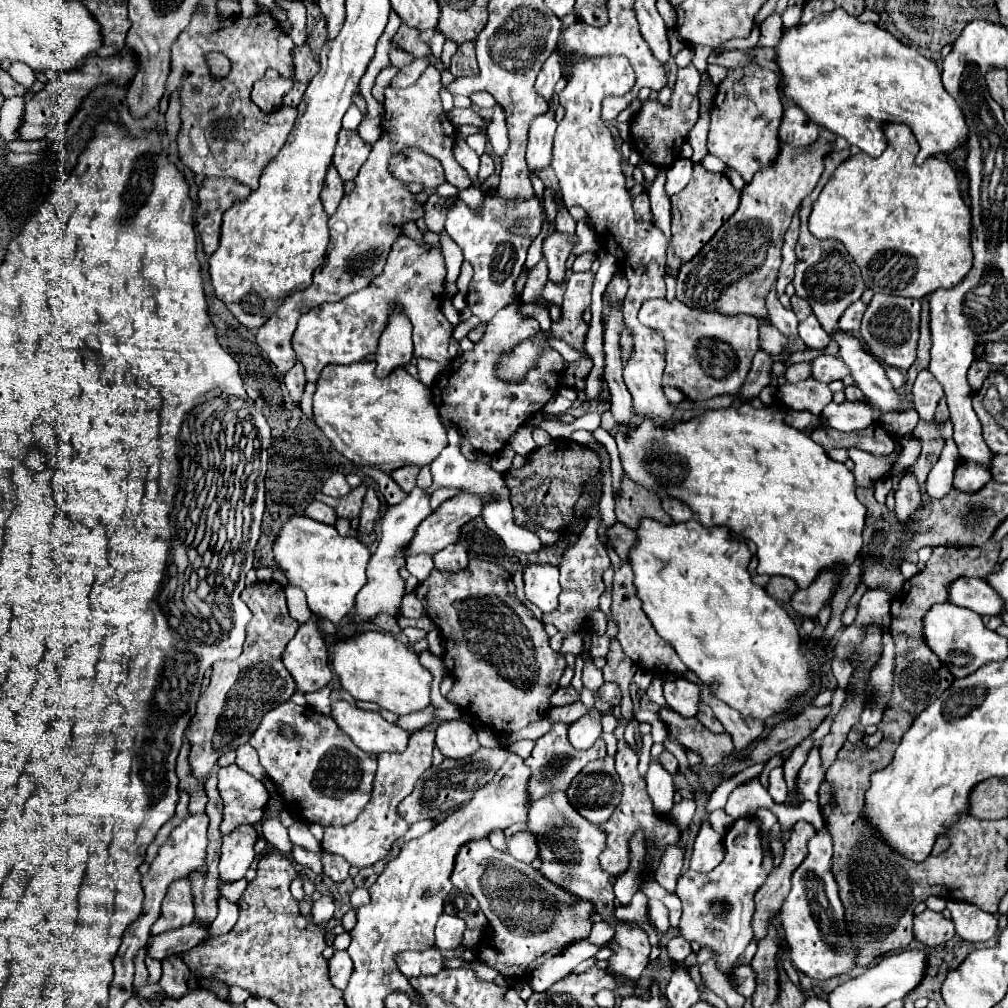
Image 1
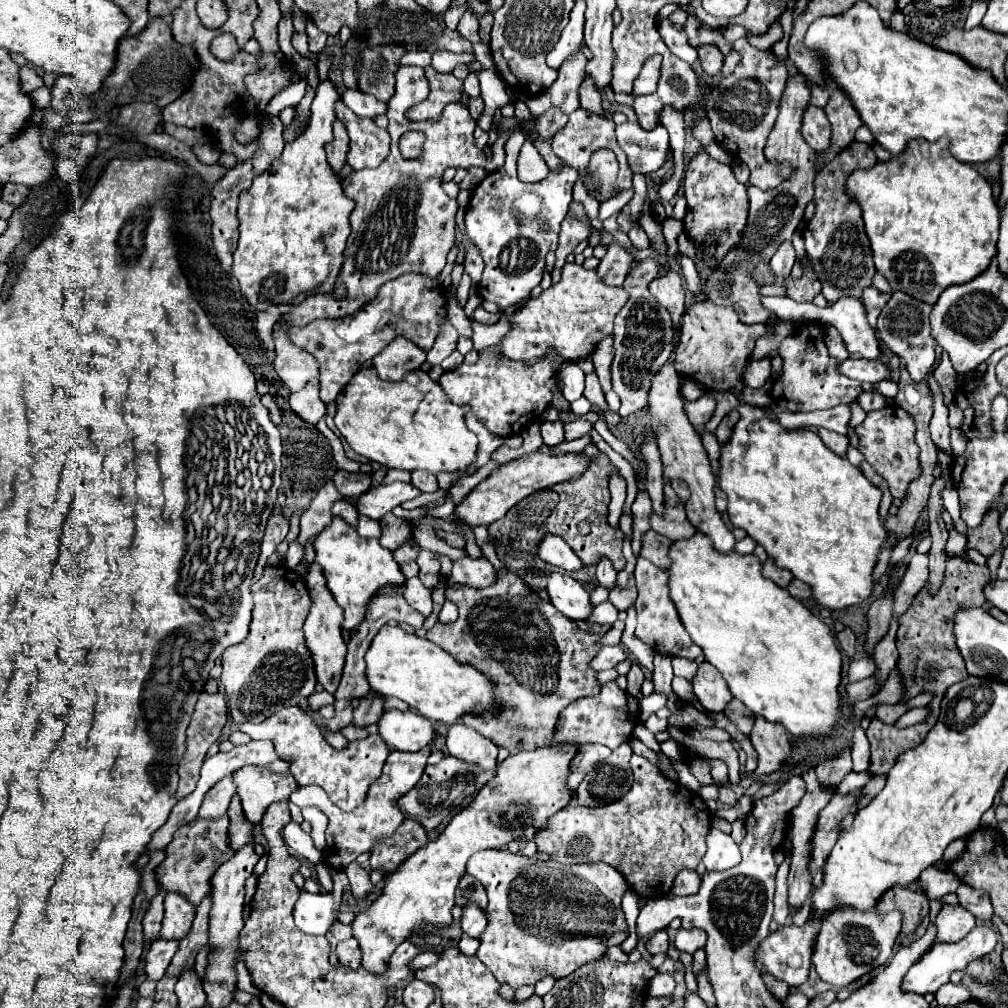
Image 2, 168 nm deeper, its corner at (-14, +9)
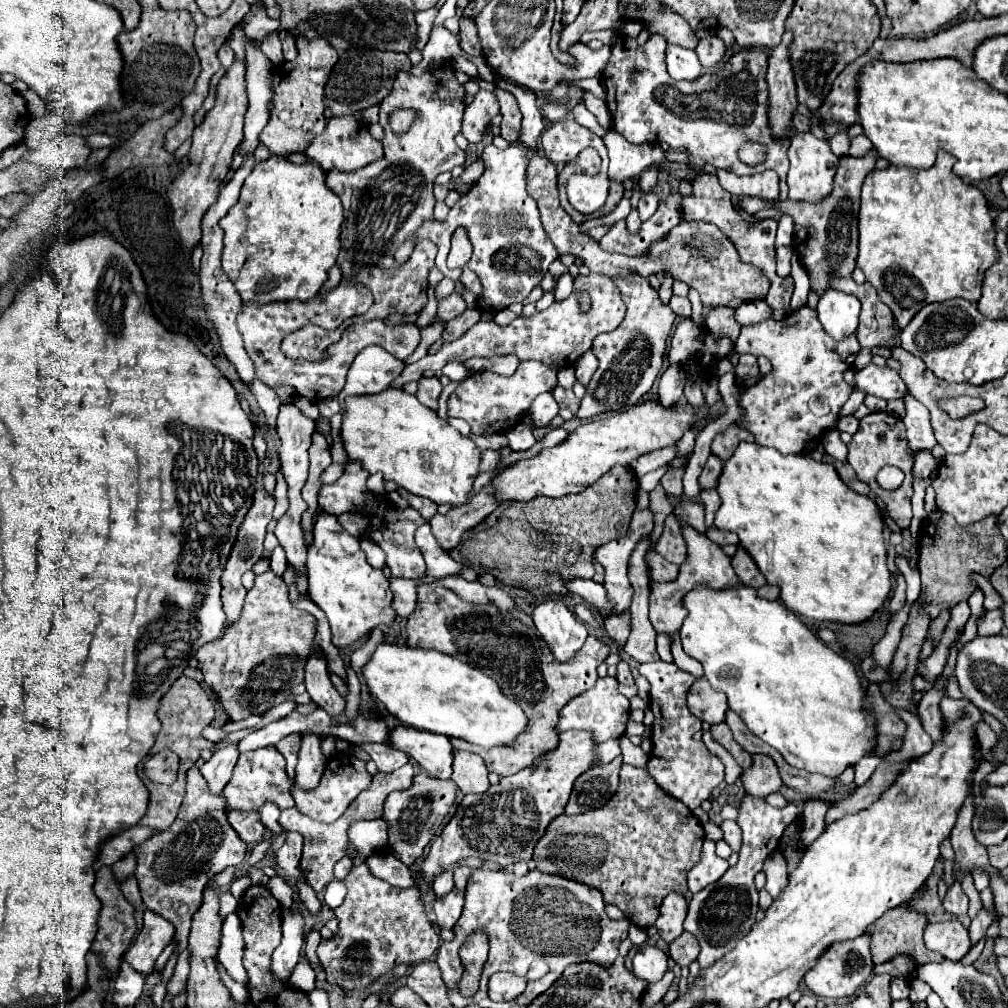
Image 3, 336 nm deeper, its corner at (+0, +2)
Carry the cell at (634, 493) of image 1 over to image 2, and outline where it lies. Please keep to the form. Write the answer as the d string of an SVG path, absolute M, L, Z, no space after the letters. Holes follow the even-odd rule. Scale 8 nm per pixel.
M665 482L665 502L663 502L665 512L659 514L651 514L651 528L663 536L667 536L669 540L681 540L681 538L689 538L695 528L693 524L687 520L685 516L685 506L679 500L679 496L673 492L671 484Z

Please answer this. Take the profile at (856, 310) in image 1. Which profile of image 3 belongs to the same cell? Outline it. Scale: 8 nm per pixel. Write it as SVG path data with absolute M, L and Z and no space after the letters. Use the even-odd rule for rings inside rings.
M829 275L829 285L841 291L847 291L861 301L857 339L863 349L873 349L873 347L895 349L897 347L895 335L901 329L893 313L885 309L885 305L883 305L883 317L881 317L881 299L869 281L865 281L863 285L857 285L851 277Z

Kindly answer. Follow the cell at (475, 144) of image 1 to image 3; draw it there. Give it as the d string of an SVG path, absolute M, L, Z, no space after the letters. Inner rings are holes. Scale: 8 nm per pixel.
M480 89L474 97L473 103L467 105L463 115L463 129L461 133L467 137L469 143L479 143L489 121L499 115L499 103L493 92Z

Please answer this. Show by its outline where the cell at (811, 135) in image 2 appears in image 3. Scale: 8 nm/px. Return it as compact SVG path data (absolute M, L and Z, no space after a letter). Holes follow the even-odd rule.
M797 133L789 147L789 173L787 173L787 185L789 185L789 199L795 201L807 201L807 203L819 203L833 191L833 177L837 171L839 157L833 155L827 141L815 139L813 133Z

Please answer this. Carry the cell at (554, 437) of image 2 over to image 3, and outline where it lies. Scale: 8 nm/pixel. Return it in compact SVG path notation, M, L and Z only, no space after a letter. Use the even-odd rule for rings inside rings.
M519 421L517 425L513 425L509 429L509 433L505 433L509 439L509 449L511 451L525 451L529 447L535 445L535 437L531 433L531 427L525 425L523 421Z

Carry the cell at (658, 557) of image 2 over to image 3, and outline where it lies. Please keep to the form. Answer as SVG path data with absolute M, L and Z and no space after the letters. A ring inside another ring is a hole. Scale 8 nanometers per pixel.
M651 551L651 553L647 555L647 559L649 559L649 563L651 563L651 577L653 577L655 583L667 583L667 581L675 581L675 579L677 579L677 575L679 575L679 567L677 567L677 565L665 561L665 559L663 559L659 553L655 553L655 551Z

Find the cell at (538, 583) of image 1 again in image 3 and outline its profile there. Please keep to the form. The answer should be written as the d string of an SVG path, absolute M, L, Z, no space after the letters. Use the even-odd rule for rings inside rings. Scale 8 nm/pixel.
M545 601L533 609L539 637L559 663L571 661L587 639L587 629L563 601Z

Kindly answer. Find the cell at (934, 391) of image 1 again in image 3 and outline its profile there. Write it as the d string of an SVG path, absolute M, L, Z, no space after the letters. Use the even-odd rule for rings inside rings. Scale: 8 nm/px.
M919 451L919 453L915 455L913 481L915 481L915 479L927 479L935 467L937 467L937 461L933 459L931 451Z

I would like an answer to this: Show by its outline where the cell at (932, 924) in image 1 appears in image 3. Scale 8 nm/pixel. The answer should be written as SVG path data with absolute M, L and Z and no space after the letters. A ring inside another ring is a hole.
M959 921L929 923L925 929L925 945L931 951L941 953L945 959L959 961L971 949L969 931Z

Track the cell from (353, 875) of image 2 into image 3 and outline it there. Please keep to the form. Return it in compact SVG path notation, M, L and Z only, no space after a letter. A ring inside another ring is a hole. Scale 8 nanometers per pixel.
M365 861L357 863L351 873L345 877L345 885L347 885L347 897L343 901L341 907L335 909L335 917L339 921L339 929L331 939L323 939L321 945L317 947L317 955L323 963L325 975L327 975L327 983L331 987L339 987L339 989L363 989L369 987L371 983L375 983L381 975L389 973L395 965L405 963L405 961L427 961L431 957L435 957L437 949L439 949L439 935L435 933L423 899L421 899L421 891L419 889L399 889L389 885L383 879L377 879L371 875L369 867Z

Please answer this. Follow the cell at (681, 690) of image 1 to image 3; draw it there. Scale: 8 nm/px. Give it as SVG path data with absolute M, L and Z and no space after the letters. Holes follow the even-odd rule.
M697 679L693 683L693 689L689 691L689 697L687 697L687 705L695 717L699 717L701 721L707 721L711 725L723 723L725 713L729 709L725 693L715 691L709 685L709 681L705 681L705 679Z

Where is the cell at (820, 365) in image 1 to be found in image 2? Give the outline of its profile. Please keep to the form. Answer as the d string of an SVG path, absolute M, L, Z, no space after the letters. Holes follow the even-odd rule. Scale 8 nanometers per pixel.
M847 358L845 362L839 364L839 372L859 382L879 382L883 378L889 378L889 368L883 364L881 358L877 360Z

